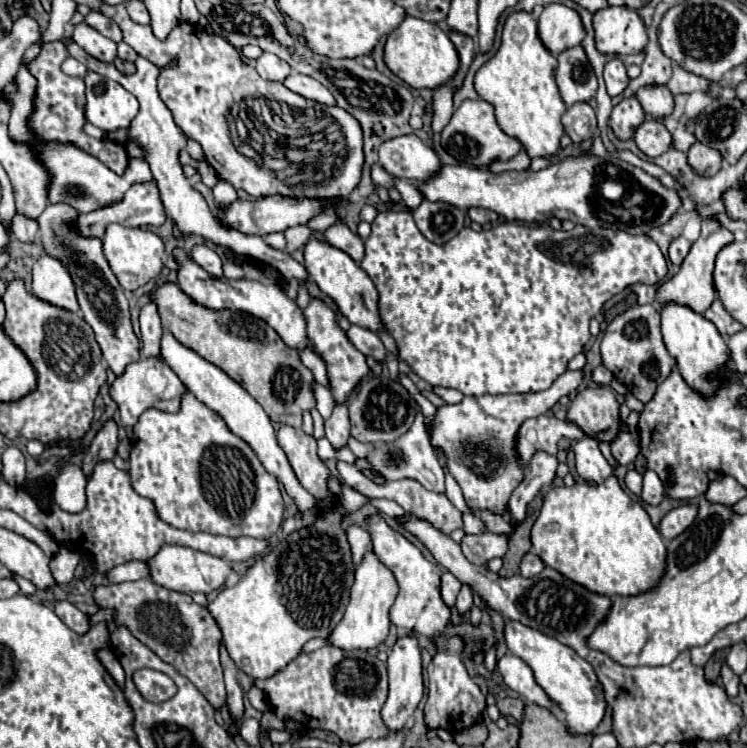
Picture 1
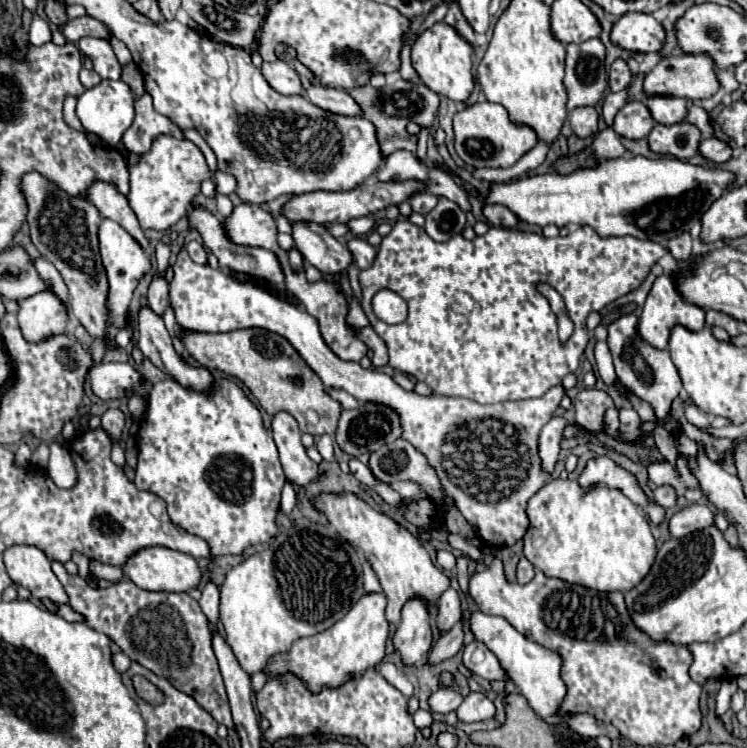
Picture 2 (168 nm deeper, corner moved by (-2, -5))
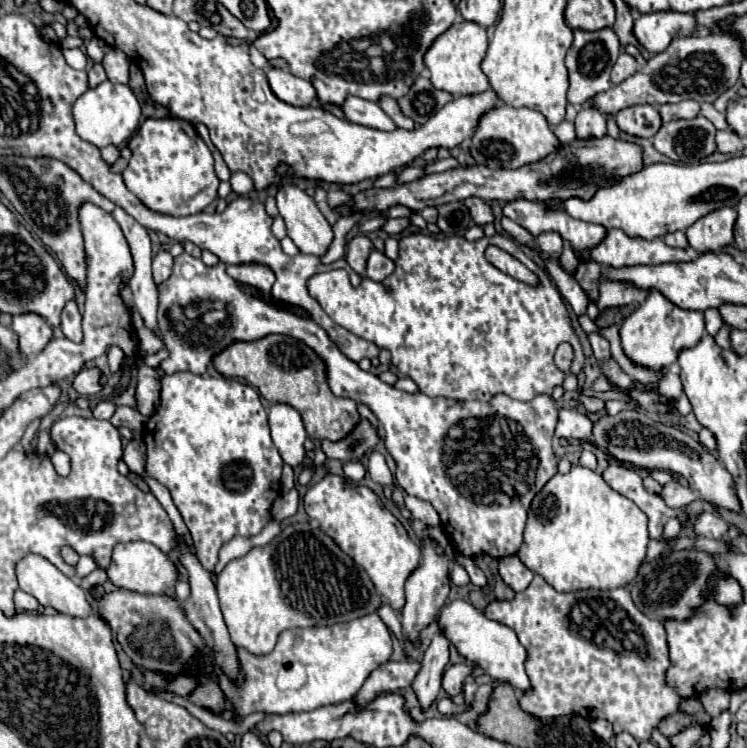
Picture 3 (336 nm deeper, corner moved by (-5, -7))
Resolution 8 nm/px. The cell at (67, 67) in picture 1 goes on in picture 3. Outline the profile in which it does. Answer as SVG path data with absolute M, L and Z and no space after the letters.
M94 64L88 68L88 88L96 88L104 80L106 80L106 74L104 74L102 64Z

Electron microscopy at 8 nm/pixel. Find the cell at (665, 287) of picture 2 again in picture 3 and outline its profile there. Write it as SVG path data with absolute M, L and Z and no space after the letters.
M650 290L646 302L634 314L630 314L620 328L620 338L626 356L630 356L634 364L642 364L654 370L668 368L678 358L678 352L682 348L696 346L702 336L704 336L704 314L674 306L658 290Z

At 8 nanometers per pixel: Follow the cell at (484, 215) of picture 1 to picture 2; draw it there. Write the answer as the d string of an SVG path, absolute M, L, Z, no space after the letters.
M487 204L483 208L483 214L487 216L487 220L493 226L505 226L505 228L515 228L519 218L517 214L513 214L507 206L499 206L499 204Z

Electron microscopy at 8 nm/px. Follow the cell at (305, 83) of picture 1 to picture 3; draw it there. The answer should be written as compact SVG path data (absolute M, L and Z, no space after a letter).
M348 96L340 108L342 108L346 120L350 120L354 124L362 124L362 126L376 128L376 130L388 130L388 132L396 130L396 124L392 122L392 118L388 114L384 114L376 102L362 100L358 96Z

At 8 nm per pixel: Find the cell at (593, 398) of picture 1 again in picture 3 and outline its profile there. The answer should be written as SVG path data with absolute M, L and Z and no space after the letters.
M580 392L578 400L580 400L580 404L586 408L588 414L600 414L600 412L604 410L604 400L602 400L602 398L592 398L592 396L586 396L586 394Z

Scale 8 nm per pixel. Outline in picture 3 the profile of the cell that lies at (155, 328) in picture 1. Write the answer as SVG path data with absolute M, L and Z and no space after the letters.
M158 252L152 260L152 272L154 272L154 282L156 286L160 286L162 282L166 282L172 274L172 266L174 266L174 258L168 252Z

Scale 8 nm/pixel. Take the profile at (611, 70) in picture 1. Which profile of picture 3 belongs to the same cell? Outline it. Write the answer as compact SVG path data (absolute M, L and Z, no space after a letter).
M622 52L614 64L614 70L612 70L612 84L620 84L622 80L630 78L636 70L638 70L636 60L632 56L628 56L626 52Z

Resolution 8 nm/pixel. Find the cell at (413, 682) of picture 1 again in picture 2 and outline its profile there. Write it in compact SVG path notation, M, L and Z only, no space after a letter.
M411 598L403 604L401 624L393 636L393 644L403 662L413 666L431 648L431 612L425 598Z

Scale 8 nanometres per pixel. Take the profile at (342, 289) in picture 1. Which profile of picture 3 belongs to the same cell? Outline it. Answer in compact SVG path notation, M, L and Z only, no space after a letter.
M284 184L276 194L276 204L286 222L288 236L300 252L322 258L328 252L334 234L314 198L292 184Z

